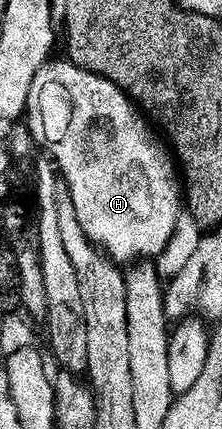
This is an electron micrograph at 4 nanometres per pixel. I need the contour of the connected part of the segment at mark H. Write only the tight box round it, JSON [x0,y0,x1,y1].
[25,59,185,267]

